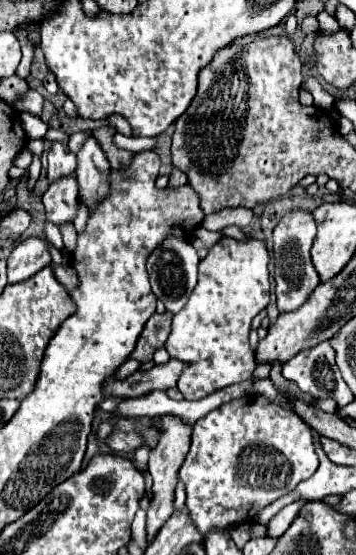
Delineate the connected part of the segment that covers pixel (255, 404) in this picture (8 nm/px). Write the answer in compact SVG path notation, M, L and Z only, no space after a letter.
M249 395L217 407L193 425L191 449L179 469L179 479L185 485L189 517L207 537L211 531L251 521L265 505L309 479L317 465L305 421L265 397Z

